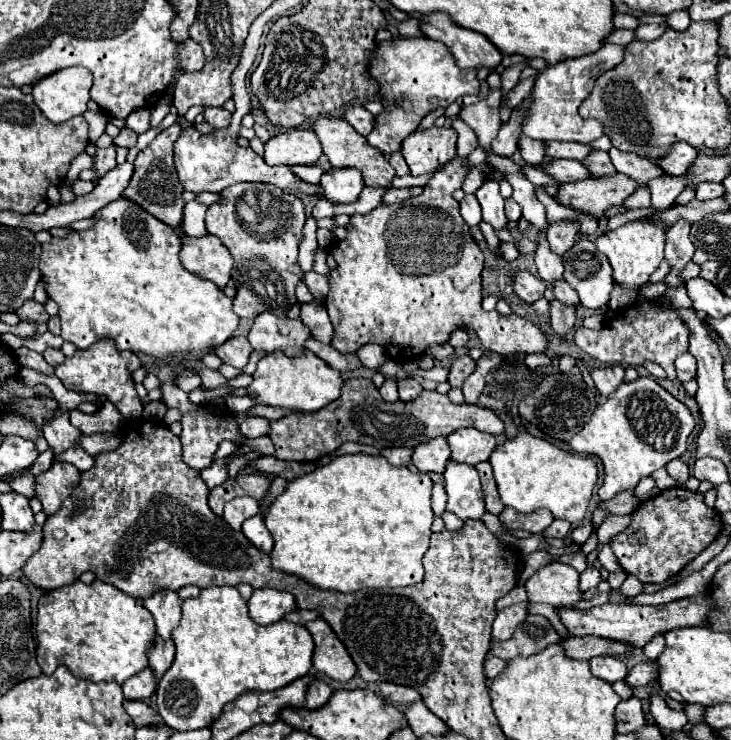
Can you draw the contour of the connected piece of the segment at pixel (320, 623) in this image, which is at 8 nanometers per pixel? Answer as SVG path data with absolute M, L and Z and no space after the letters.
M317 618L313 622L307 622L305 628L311 632L315 640L313 668L317 672L327 674L333 680L349 682L357 674L357 670L349 652L345 650L341 640L337 640L331 626L323 618Z

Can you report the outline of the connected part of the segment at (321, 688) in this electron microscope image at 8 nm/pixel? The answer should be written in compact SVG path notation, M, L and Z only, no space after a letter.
M313 678L313 680L309 682L307 694L305 694L305 706L307 706L309 710L321 708L321 706L331 698L331 694L333 694L333 690L331 690L325 682L321 682L319 678Z

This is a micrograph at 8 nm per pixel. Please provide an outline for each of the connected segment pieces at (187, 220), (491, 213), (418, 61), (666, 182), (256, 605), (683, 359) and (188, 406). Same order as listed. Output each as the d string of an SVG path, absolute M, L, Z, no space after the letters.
M193 200L193 202L187 202L185 206L185 212L183 212L183 232L187 236L195 236L195 238L201 238L207 234L205 230L205 224L203 224L203 218L205 218L205 212L207 212L207 206Z
M487 180L477 192L475 192L479 204L481 204L481 214L487 224L493 226L495 232L505 228L509 224L505 210L503 210L503 196L499 194L499 184L495 180Z
M399 36L379 42L369 60L369 74L379 84L379 96L385 110L375 116L373 132L367 136L367 142L379 148L383 154L393 154L399 150L403 138L413 134L413 130L417 130L419 122L429 112L445 108L459 96L479 92L479 80L475 72L461 72L445 44L425 36Z
M687 170L683 176L671 178L671 176L659 176L649 180L649 190L651 190L651 208L655 210L665 210L669 208L675 198L679 196L679 192L683 192L683 188L687 186L687 174L691 170Z
M271 588L255 590L249 600L249 616L261 626L275 624L293 610L297 610L293 594L281 590L271 590Z
M689 352L681 354L681 356L675 360L675 368L677 368L677 378L679 378L681 382L693 380L695 374L697 374L697 362L695 362L695 358L693 358Z
M165 382L161 384L161 402L167 406L167 408L181 408L183 412L189 412L189 410L195 410L195 404L189 402L187 394L183 390L179 390L173 382Z

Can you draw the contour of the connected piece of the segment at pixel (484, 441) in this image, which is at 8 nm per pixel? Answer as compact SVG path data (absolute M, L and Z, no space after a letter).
M475 428L457 430L449 434L447 440L451 448L451 458L457 462L465 462L469 466L489 460L493 448L497 446L497 440L493 434L485 434Z

